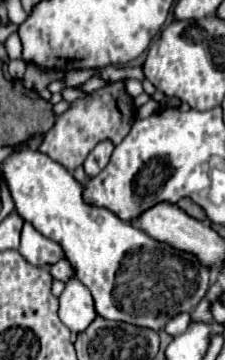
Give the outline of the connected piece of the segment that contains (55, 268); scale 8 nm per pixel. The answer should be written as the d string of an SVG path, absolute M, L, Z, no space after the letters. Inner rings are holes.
M59 259L57 263L53 263L49 267L49 271L51 271L51 277L59 279L59 281L67 281L69 277L73 277L73 269L71 269L71 265L69 265L67 259Z

